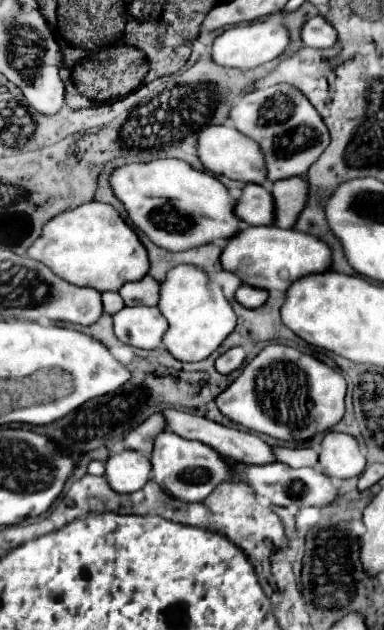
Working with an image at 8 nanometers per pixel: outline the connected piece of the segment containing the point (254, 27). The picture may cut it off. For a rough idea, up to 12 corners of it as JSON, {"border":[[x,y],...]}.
{"border":[[276,17],[222,31],[212,57],[254,69],[282,55],[290,31]]}

